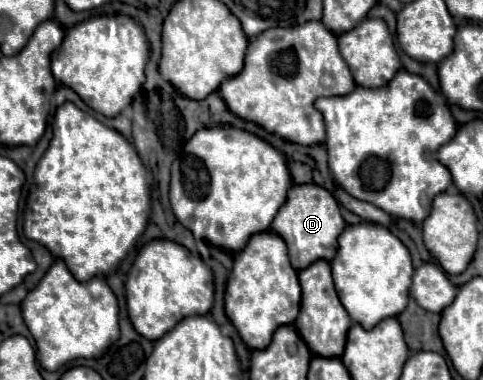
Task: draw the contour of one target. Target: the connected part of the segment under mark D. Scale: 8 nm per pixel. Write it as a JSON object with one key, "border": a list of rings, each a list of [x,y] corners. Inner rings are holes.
{"border":[[[295,184],[287,194],[287,202],[279,208],[271,230],[279,234],[287,248],[295,270],[303,270],[315,260],[333,260],[337,252],[337,236],[343,232],[345,220],[333,194],[317,184]]]}

